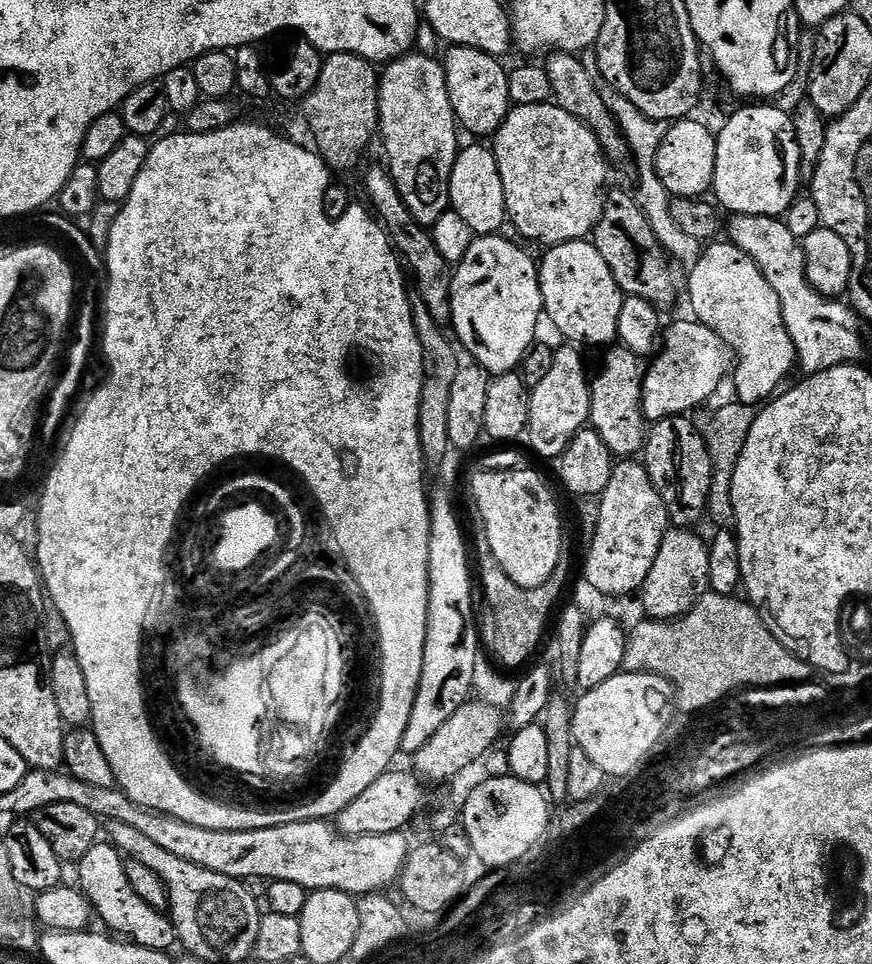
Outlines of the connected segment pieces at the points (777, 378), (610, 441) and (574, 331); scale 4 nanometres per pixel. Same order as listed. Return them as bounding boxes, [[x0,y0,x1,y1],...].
[[688,242,796,406],[591,346,646,458],[538,239,626,346]]

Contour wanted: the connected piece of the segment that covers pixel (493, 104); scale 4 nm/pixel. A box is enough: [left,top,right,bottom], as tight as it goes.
[442,44,512,137]

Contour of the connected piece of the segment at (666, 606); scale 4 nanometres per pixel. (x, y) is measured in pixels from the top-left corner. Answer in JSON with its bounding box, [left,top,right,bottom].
[642,526,710,622]

